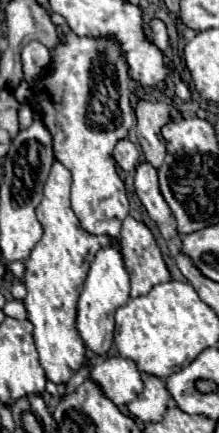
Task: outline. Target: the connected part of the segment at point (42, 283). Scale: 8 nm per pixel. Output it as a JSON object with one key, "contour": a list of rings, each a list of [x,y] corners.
{"contour":[[[54,163],[44,183],[44,195],[40,205],[36,207],[38,221],[44,229],[42,239],[36,243],[30,259],[26,259],[24,285],[28,289],[28,297],[24,305],[28,309],[28,319],[34,325],[34,343],[40,355],[40,365],[46,371],[46,377],[52,383],[68,383],[68,379],[84,365],[86,347],[82,347],[82,339],[74,331],[74,315],[76,301],[82,291],[82,283],[86,279],[86,271],[94,255],[116,243],[114,237],[108,235],[90,235],[84,231],[70,207],[70,185],[72,175],[62,163]]]}

